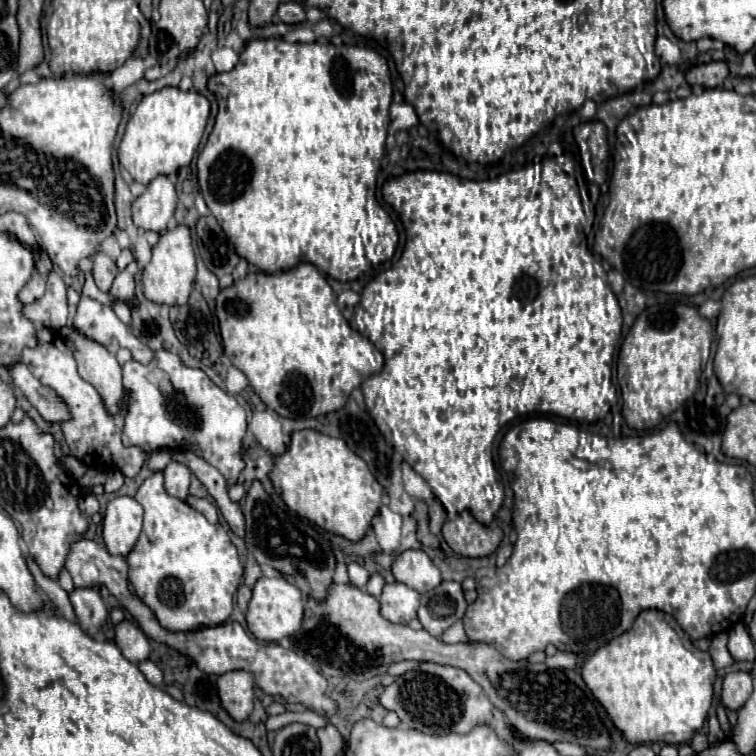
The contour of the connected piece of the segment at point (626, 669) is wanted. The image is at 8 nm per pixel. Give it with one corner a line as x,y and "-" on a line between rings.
660,610
640,612
630,630
598,648
582,666
582,680
630,744
690,742
708,716
714,678
710,656
685,636
673,616

